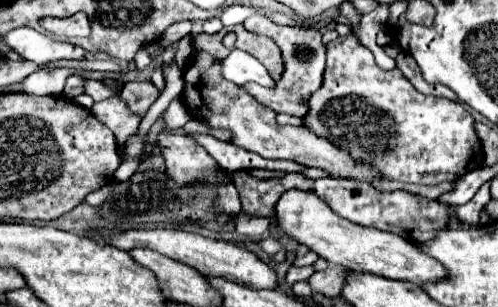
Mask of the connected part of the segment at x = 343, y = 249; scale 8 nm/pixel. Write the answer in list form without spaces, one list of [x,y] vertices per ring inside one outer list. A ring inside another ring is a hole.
[[[288,189],[274,205],[274,211],[276,229],[280,233],[306,245],[310,251],[318,253],[318,257],[326,259],[330,265],[342,265],[352,271],[374,273],[380,277],[410,281],[416,285],[422,285],[426,281],[438,281],[444,277],[444,267],[440,267],[436,259],[420,253],[408,239],[342,219],[322,199],[318,199],[314,191]]]

